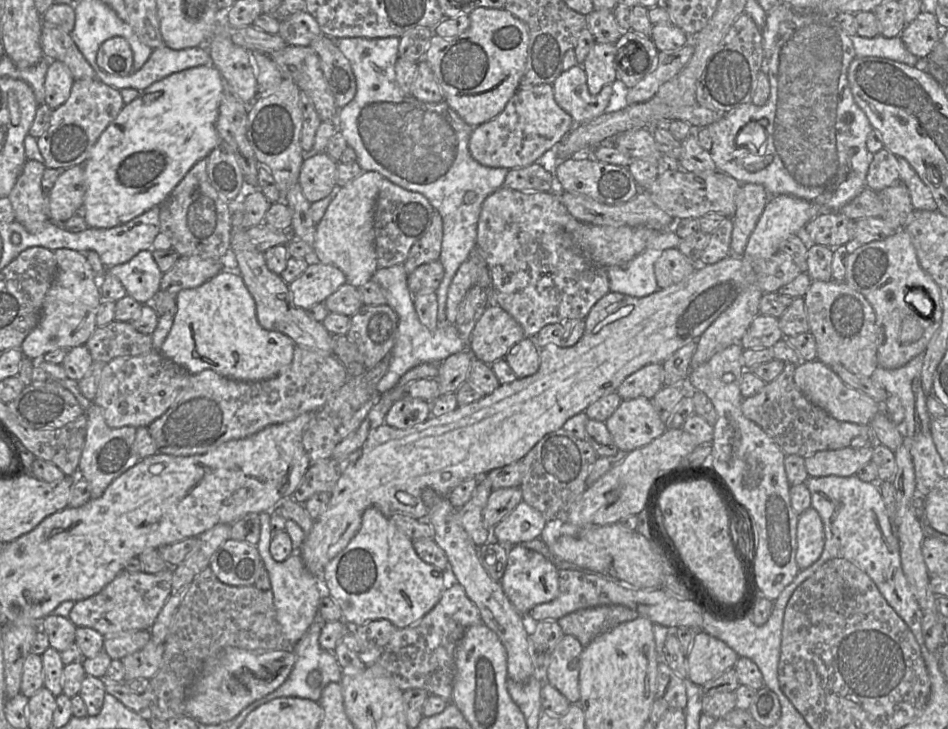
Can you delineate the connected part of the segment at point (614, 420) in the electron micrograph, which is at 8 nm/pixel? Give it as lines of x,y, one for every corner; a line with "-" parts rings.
646,398
623,400
604,423
619,451
626,453
648,445
668,429

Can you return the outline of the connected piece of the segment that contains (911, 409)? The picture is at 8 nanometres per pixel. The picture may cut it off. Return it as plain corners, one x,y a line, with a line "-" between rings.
923,353
897,369
886,369
877,366
870,377
889,394
894,394
900,399
905,412
904,429
906,425
907,433
913,438
917,408
912,383
914,378
921,376
922,367

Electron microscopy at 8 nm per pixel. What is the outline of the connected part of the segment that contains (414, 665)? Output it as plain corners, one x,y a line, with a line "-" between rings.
457,583
444,590
439,602
429,613
406,628
398,628
386,620
374,620
352,628
367,666
378,664
383,667
401,691
424,689
430,695
439,696
449,704
453,694
457,645
469,627
480,623
482,622
478,608
469,599
464,588

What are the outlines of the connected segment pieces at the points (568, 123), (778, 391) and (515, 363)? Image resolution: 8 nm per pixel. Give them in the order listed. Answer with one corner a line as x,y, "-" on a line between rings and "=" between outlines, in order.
552,84
518,89
498,116
474,127
469,140
469,151
477,162
485,166
509,170
524,167
541,161
544,154
561,141
575,124
572,116
556,103
=
786,363
783,371
757,394
745,398
741,403
743,415
757,424
786,455
802,458
819,451
838,450
850,446
856,437
863,437
874,444
875,435
870,425
842,422
811,403
794,383
796,365
=
525,336
504,357
518,379
535,374
540,366
540,348
533,337

